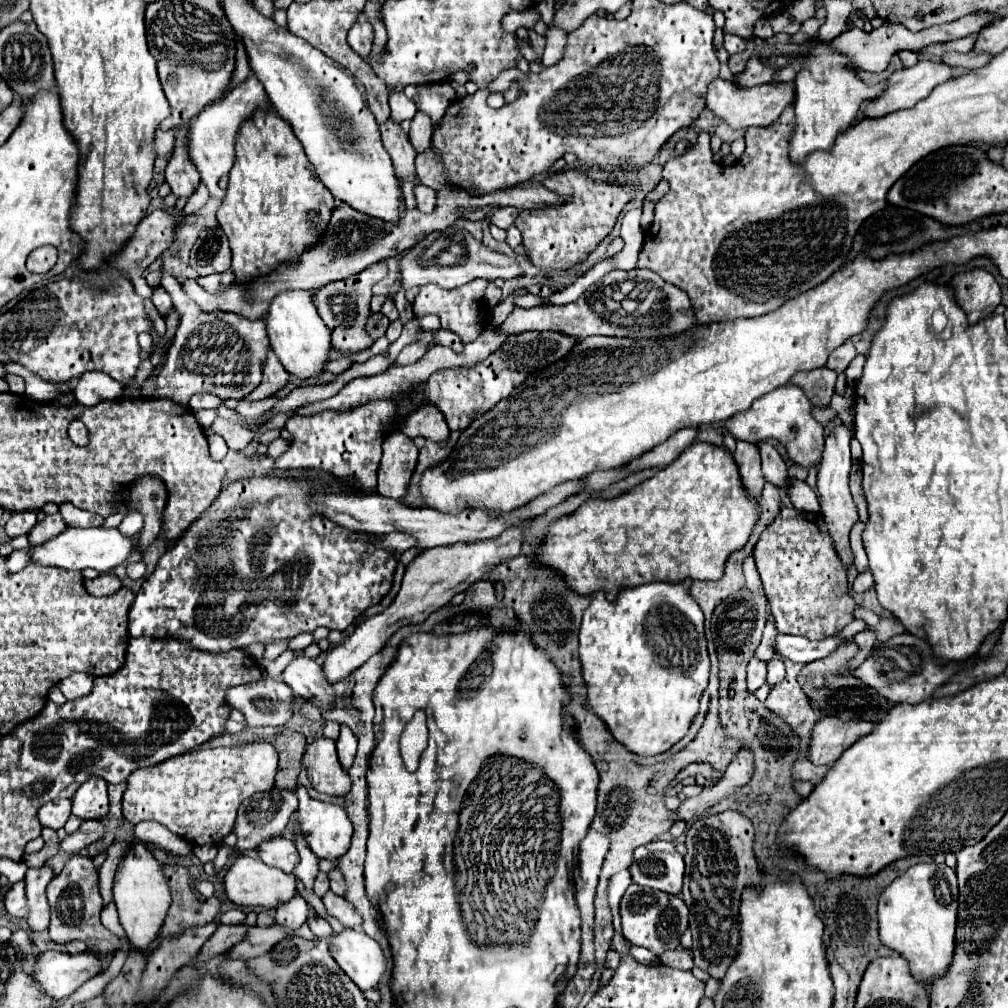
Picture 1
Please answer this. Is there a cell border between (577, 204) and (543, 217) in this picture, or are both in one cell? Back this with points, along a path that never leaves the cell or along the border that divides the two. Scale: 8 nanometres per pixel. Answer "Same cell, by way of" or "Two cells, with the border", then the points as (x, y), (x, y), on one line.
Same cell, by way of (566, 220)

